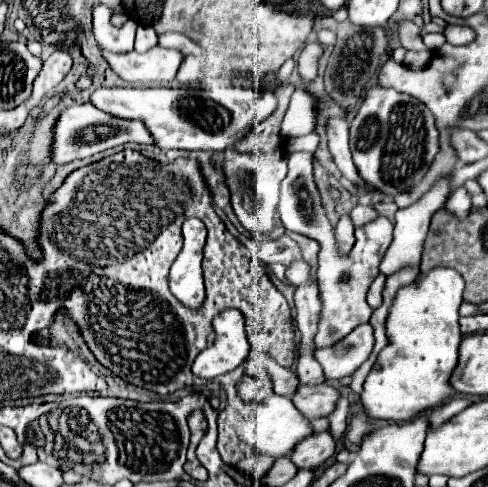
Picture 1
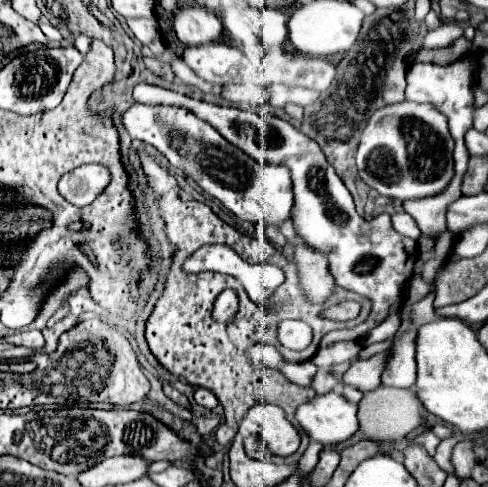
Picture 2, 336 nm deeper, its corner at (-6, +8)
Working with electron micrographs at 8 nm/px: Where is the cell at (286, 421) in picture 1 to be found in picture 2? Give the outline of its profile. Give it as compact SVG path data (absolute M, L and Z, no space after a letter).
M327 392L301 404L295 418L311 440L323 446L345 442L359 430L357 404L351 404L339 392Z

